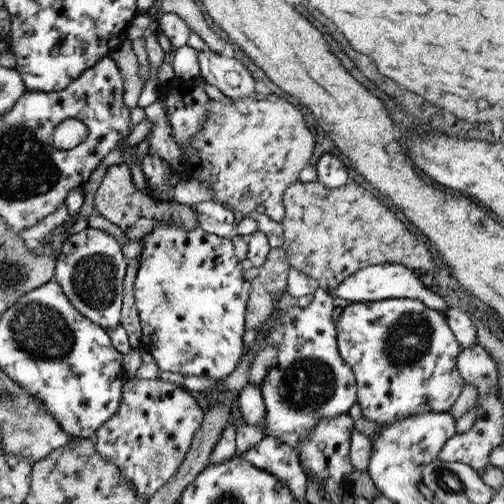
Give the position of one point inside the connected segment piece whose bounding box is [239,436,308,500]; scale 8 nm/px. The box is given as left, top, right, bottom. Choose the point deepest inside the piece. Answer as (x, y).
(270, 454)

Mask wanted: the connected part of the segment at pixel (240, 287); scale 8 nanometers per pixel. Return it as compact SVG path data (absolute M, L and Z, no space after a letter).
M171 221L160 222L140 238L142 252L133 281L135 310L141 327L141 347L151 354L159 370L188 376L220 379L229 374L248 351L241 341L250 281L243 279L244 261L234 258L229 239L203 232L199 227L181 230Z

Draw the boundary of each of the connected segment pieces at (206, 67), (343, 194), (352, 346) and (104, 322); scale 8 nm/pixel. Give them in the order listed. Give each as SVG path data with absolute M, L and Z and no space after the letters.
M190 30L187 46L195 49L199 76L204 82L214 86L229 99L247 99L255 95L253 78L249 70L233 57L226 58L214 54L209 47Z
M351 180L343 186L327 188L317 181L295 181L283 191L282 203L283 221L279 223L283 229L284 241L281 248L286 252L289 266L303 272L307 277L314 278L319 288L332 291L356 270L374 264L402 264L417 273L433 268L433 260L427 246L363 184Z
M407 297L352 302L342 309L335 328L336 347L339 356L352 370L356 382L356 403L363 418L384 425L409 415L448 412L460 395L464 383L456 371L455 361L461 347L439 311Z
M86 226L79 232L70 234L55 257L55 282L61 287L71 306L104 330L119 325L122 282L126 269L126 260L121 255L119 243L105 231Z

